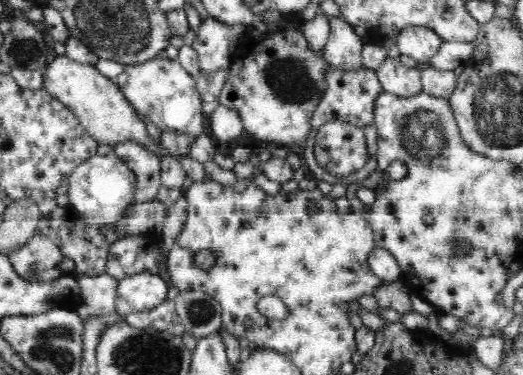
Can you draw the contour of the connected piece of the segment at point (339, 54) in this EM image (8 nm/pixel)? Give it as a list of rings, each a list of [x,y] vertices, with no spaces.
[[[327,16],[331,24],[331,33],[323,49],[326,63],[343,71],[364,67],[362,49],[365,40],[355,34],[354,26],[343,18]]]

